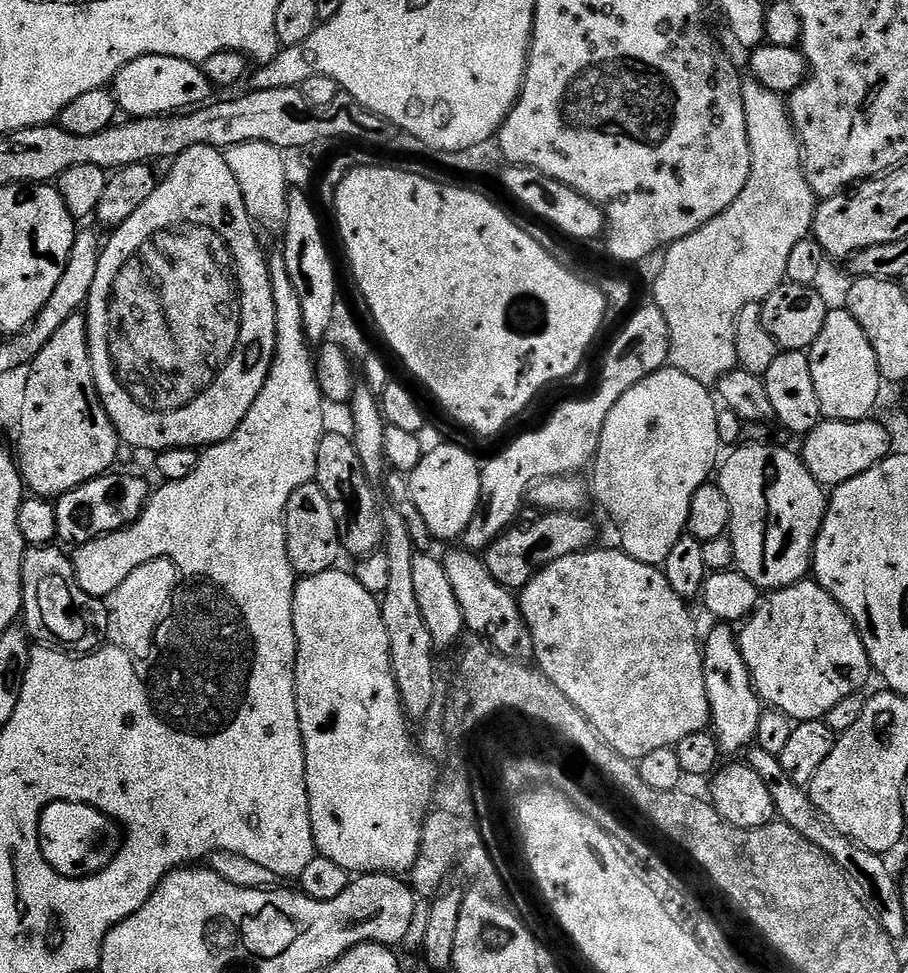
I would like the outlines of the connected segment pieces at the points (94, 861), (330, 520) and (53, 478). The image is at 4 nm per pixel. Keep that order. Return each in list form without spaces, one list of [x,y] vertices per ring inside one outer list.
[[[56,800],[40,816],[40,855],[51,871],[72,880],[97,876],[120,852],[122,828],[111,816],[89,804]]]
[[[316,483],[303,484],[290,494],[288,509],[284,515],[286,522],[286,542],[292,568],[301,577],[317,576],[331,572],[337,567],[336,559],[342,556],[338,526],[334,522],[334,510],[326,502],[326,494]]]
[[[87,315],[71,316],[32,360],[22,418],[18,425],[19,432],[18,467],[25,489],[33,496],[59,498],[65,496],[70,490],[113,471],[112,463],[115,462],[120,448],[122,449],[122,441],[102,406],[94,382],[94,370],[90,362],[88,345]]]

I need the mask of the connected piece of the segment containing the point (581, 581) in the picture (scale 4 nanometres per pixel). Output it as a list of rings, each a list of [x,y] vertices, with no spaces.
[[[593,547],[591,550],[575,552],[558,562],[549,564],[537,572],[525,588],[519,589],[518,599],[524,620],[528,623],[528,629],[532,635],[532,650],[535,663],[539,671],[544,673],[589,722],[598,730],[598,734],[612,749],[622,758],[638,762],[651,754],[653,750],[662,750],[669,746],[675,746],[682,742],[682,738],[690,734],[698,734],[709,727],[712,715],[710,714],[710,702],[706,698],[706,682],[704,681],[704,654],[701,641],[696,640],[696,624],[692,621],[692,612],[689,605],[674,590],[670,590],[670,582],[666,582],[663,571],[655,564],[643,564],[638,558],[630,558],[622,550],[612,548]]]

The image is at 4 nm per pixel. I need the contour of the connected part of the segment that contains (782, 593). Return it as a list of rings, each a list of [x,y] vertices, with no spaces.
[[[812,578],[802,579],[789,588],[769,591],[756,605],[756,611],[743,621],[738,639],[740,657],[750,670],[752,685],[756,687],[761,701],[769,709],[787,716],[792,722],[823,720],[827,712],[834,710],[834,706],[842,702],[842,698],[861,691],[868,675],[871,677],[874,672],[856,623]]]

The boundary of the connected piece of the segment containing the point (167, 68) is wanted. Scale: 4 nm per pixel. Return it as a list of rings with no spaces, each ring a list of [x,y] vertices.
[[[143,56],[126,66],[110,85],[117,109],[125,117],[166,116],[180,114],[213,99],[214,86],[206,78],[203,67],[182,58],[169,56]]]

